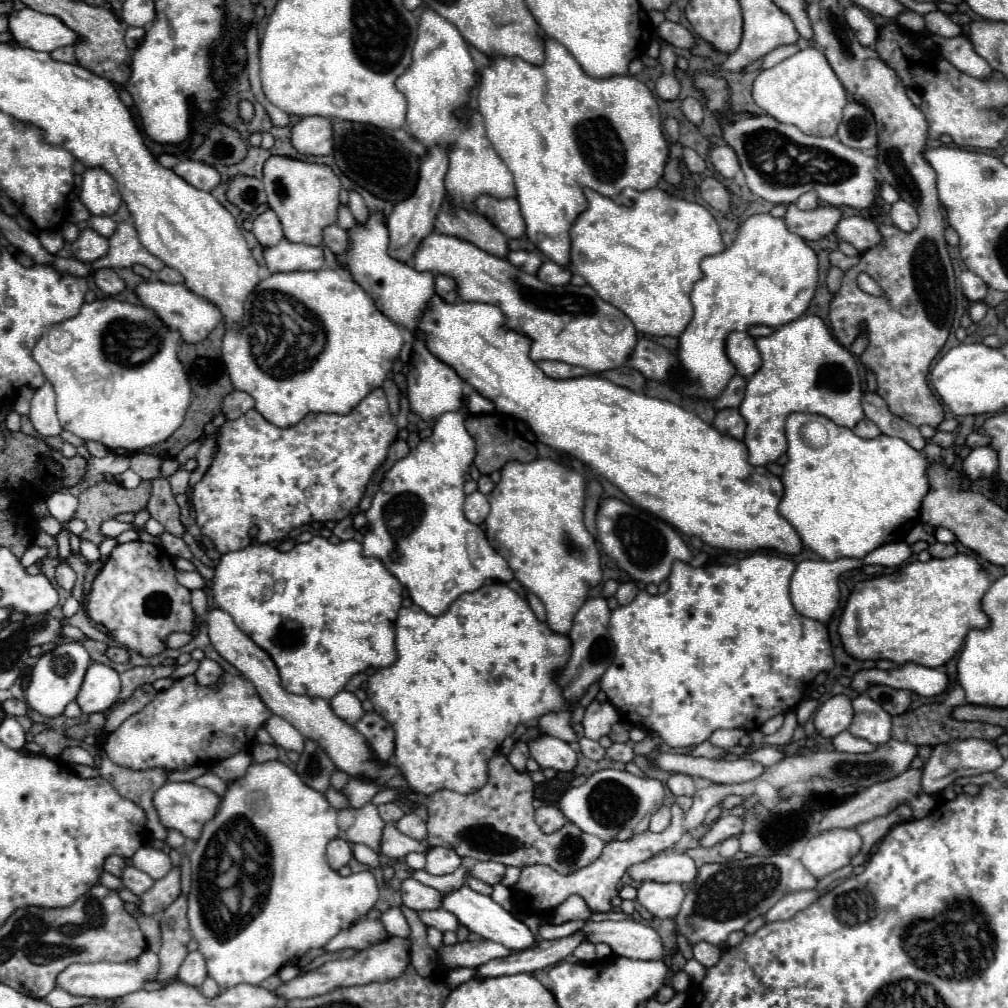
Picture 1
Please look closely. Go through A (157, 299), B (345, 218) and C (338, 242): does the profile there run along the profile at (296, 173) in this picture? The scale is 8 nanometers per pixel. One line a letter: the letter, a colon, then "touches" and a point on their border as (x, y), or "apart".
A: apart
B: touches (337, 212)
C: touches (323, 230)

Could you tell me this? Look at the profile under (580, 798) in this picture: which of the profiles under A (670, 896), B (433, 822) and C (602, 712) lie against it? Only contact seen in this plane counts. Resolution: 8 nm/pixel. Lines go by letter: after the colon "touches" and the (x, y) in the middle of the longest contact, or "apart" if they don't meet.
A: apart
B: touches (585, 831)
C: apart

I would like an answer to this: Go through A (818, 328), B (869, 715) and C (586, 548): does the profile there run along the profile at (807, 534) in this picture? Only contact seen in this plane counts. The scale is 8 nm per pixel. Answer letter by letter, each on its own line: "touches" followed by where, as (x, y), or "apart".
A: touches (809, 413)
B: apart
C: apart

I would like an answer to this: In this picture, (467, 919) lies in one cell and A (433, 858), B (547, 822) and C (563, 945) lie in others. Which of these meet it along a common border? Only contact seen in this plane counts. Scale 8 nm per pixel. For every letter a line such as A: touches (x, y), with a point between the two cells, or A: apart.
A: apart
B: apart
C: touches (528, 947)

